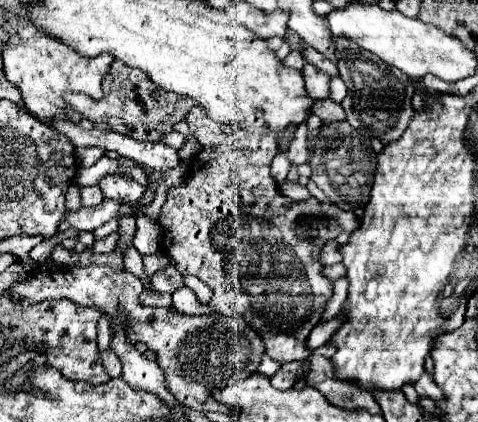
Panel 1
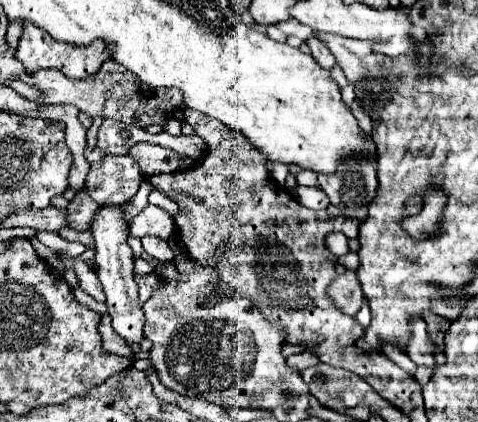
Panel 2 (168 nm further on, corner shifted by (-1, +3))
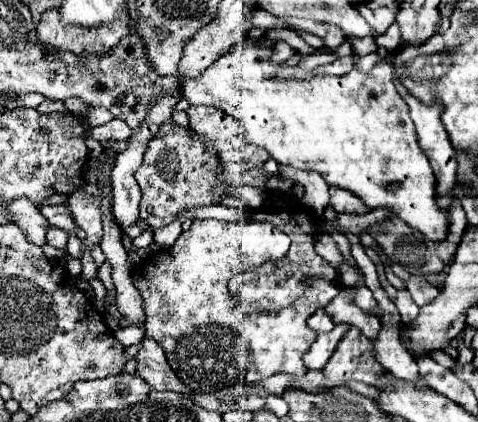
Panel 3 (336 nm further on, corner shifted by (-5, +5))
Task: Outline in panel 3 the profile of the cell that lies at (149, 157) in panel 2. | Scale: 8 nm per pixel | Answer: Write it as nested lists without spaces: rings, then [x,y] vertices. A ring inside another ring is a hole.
[[[174,127],[166,137],[152,139],[144,153],[144,161],[134,173],[140,185],[140,219],[144,219],[154,229],[168,225],[184,207],[198,207],[218,203],[224,193],[224,181],[218,177],[218,163],[206,153],[206,149],[192,141],[190,131],[184,127]]]

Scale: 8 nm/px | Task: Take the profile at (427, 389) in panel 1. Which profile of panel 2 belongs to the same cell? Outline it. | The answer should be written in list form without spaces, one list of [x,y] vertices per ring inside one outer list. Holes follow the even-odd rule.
[[[414,319],[410,325],[412,337],[408,339],[408,349],[406,353],[416,361],[424,363],[426,367],[436,367],[434,361],[434,347],[428,343],[428,333],[426,333],[426,323],[424,319]]]

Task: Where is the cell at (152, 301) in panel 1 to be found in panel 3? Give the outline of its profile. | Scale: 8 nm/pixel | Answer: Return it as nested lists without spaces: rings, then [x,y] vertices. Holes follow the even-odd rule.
[[[130,325],[130,327],[126,327],[124,331],[116,331],[114,337],[116,337],[124,347],[128,347],[128,345],[134,345],[134,343],[138,343],[138,341],[144,339],[144,329],[142,329],[140,325]]]

